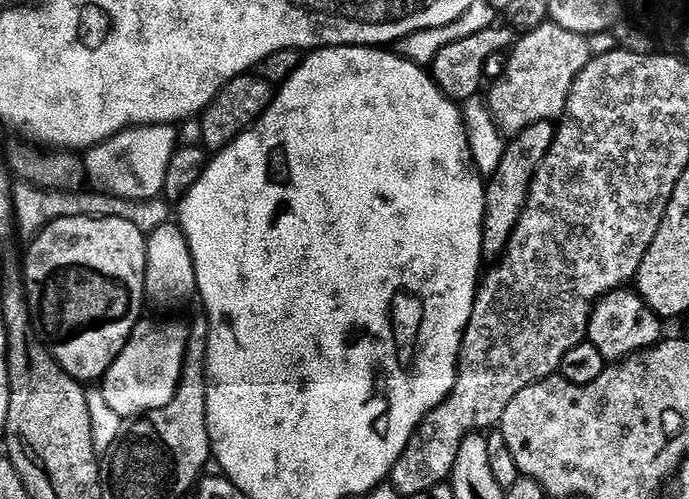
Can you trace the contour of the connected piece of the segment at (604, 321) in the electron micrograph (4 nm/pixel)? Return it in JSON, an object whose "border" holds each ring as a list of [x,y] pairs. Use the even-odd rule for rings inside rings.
{"border":[[[628,286],[616,288],[601,296],[592,306],[592,314],[588,317],[588,334],[586,340],[598,348],[605,362],[619,362],[632,356],[635,352],[643,352],[660,343],[661,317],[641,298],[639,292]]]}

